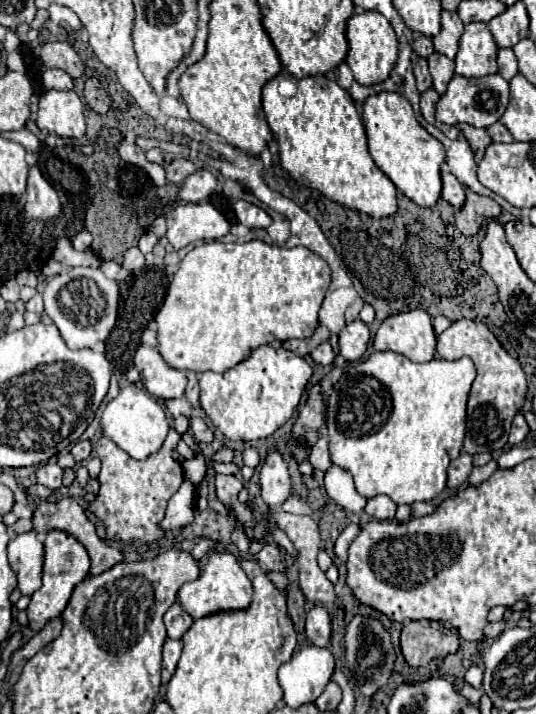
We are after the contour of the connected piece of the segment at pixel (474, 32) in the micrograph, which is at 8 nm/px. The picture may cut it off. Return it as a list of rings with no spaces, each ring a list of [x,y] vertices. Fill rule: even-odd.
[[[468,23],[460,37],[460,49],[456,55],[456,75],[462,77],[484,77],[496,73],[496,51],[498,45],[486,23]]]

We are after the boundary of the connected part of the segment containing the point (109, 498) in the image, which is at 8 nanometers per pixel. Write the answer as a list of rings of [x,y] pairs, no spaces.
[[[170,427],[160,451],[154,455],[136,461],[126,451],[122,451],[108,437],[100,437],[96,441],[96,455],[102,461],[102,471],[98,475],[100,491],[96,499],[90,503],[90,511],[104,523],[106,535],[112,541],[126,541],[132,545],[160,541],[164,537],[164,529],[160,521],[164,519],[168,499],[178,491],[184,481],[184,469],[180,461],[172,459],[172,449],[180,441],[180,433]]]

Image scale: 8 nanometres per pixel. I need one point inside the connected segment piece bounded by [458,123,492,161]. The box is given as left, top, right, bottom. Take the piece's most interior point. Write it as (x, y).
(478, 138)

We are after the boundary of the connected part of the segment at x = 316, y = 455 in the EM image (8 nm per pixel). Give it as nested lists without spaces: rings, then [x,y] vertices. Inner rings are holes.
[[[322,437],[310,451],[310,457],[308,461],[314,465],[314,469],[320,469],[320,471],[328,471],[332,461],[330,461],[330,453],[328,453],[328,439]]]

